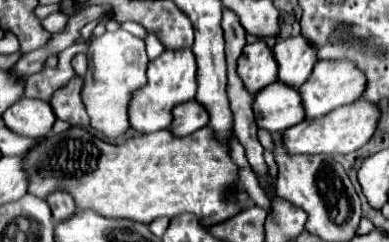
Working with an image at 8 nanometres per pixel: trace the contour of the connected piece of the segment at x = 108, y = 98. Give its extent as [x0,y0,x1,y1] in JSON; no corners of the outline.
[82,30,148,140]

